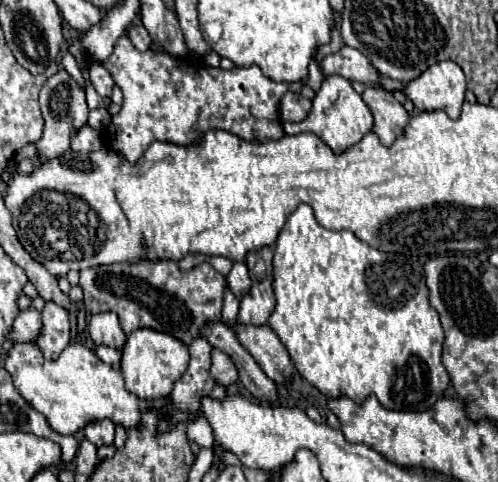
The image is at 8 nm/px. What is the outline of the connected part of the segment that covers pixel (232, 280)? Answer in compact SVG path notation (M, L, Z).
M235 262L233 264L233 268L227 276L227 284L237 298L243 298L251 290L251 278L249 278L249 270L247 270L245 262Z

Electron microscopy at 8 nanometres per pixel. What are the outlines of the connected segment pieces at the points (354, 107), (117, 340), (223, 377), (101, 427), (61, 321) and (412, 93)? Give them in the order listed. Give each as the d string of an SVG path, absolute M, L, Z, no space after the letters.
M327 76L323 78L323 84L319 92L313 98L311 110L303 122L282 122L285 134L299 134L299 132L313 132L317 134L325 144L329 144L335 152L347 150L351 144L357 144L371 128L373 128L373 114L369 106L363 102L361 94L357 94L349 80L343 76Z
M103 312L103 314L91 316L87 330L95 344L103 344L103 346L111 346L111 348L121 348L127 340L125 332L119 328L119 318L113 312Z
M217 348L211 350L211 368L209 368L211 378L221 384L221 386L229 386L233 382L237 382L237 372L235 372L235 364L231 362L231 358L223 352L219 352Z
M107 418L95 420L95 422L85 426L85 438L89 442L93 442L95 446L113 444L113 432L115 432L115 424L111 420L107 420Z
M47 302L41 312L41 318L43 318L43 332L37 338L37 344L47 358L55 358L71 342L69 312L55 302Z
M445 60L431 66L417 80L407 82L405 96L413 100L415 108L421 112L443 110L449 118L457 120L465 100L465 90L467 84L463 70L455 62Z

